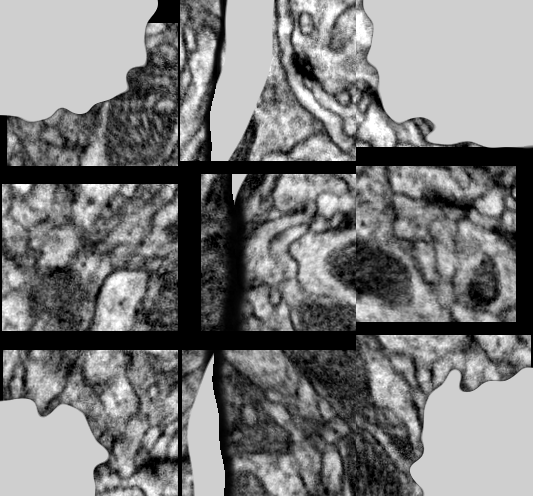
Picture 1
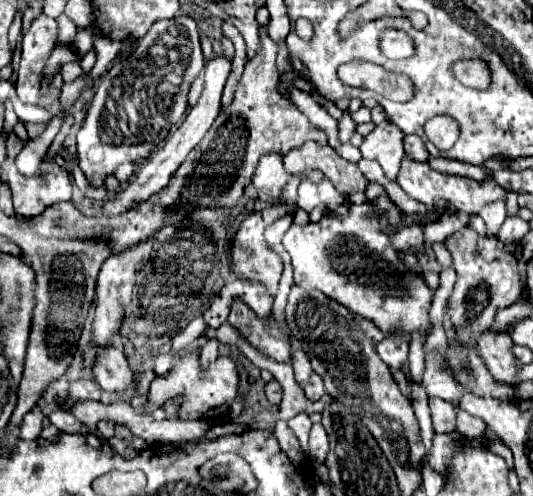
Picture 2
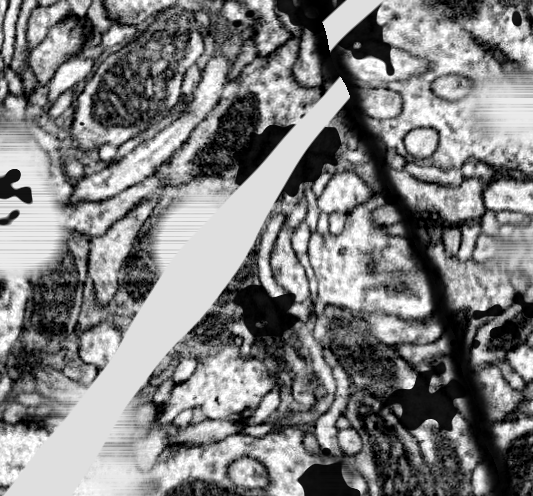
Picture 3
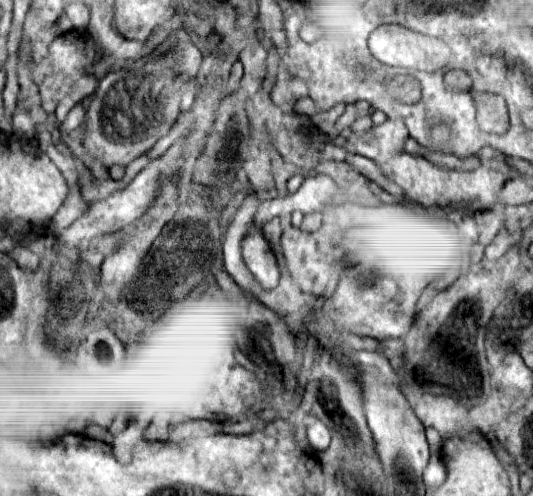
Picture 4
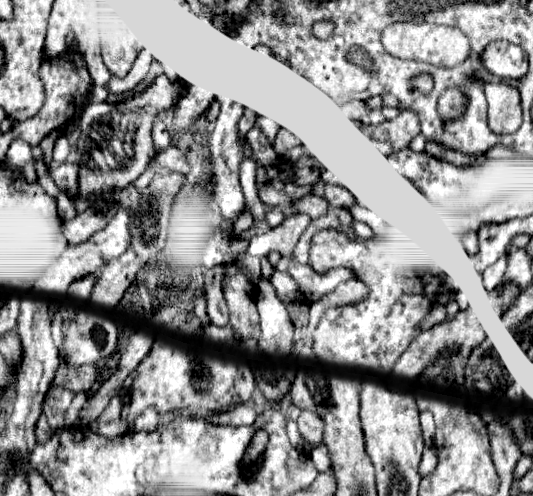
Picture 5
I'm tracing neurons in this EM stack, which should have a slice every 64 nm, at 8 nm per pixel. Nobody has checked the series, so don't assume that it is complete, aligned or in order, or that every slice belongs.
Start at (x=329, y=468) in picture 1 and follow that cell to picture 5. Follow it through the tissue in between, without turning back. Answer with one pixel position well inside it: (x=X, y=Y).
(x=312, y=428)

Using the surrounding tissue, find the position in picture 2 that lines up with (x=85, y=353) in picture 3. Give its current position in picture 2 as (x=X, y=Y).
(x=92, y=368)

